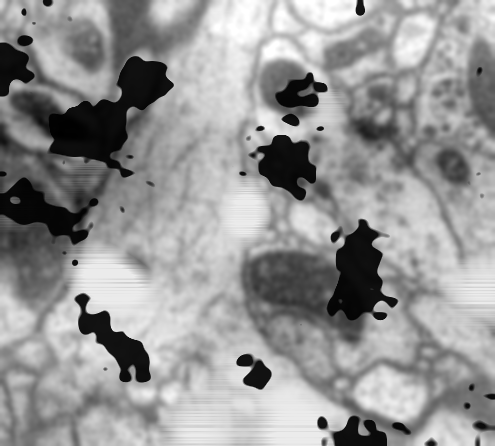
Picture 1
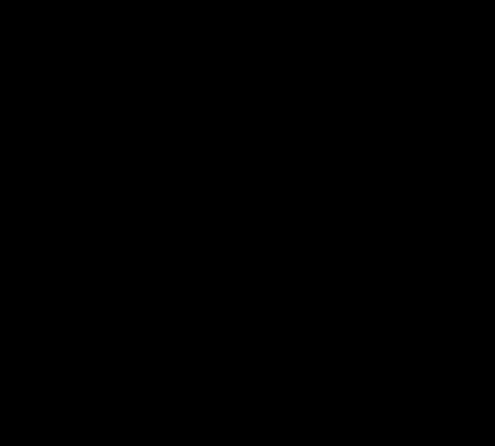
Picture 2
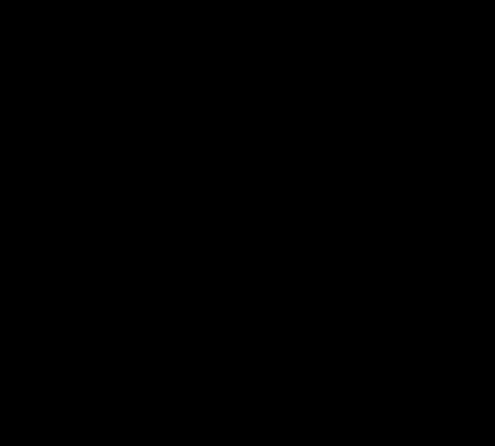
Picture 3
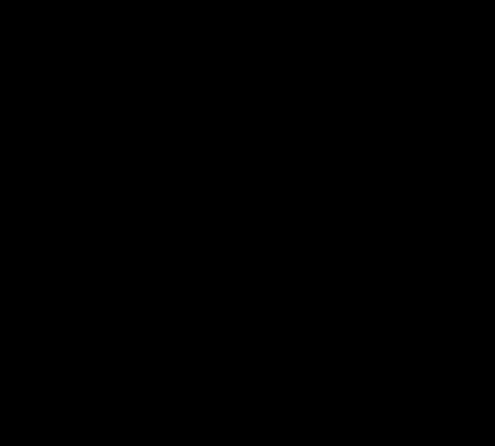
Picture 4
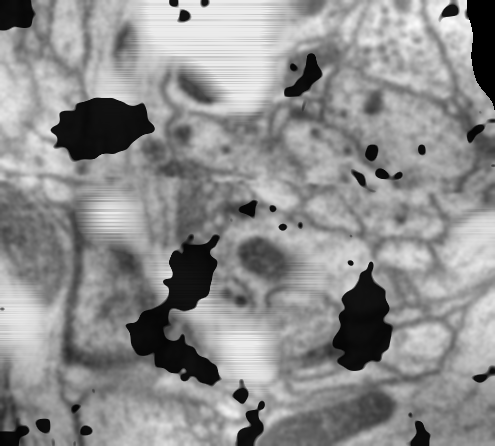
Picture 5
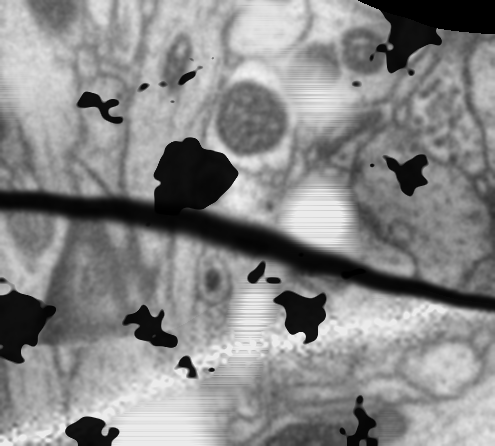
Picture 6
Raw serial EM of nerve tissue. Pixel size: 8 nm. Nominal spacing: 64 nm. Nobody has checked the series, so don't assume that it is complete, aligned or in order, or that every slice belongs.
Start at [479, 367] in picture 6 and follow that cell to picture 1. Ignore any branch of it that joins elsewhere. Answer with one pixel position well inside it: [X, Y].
[395, 395]

